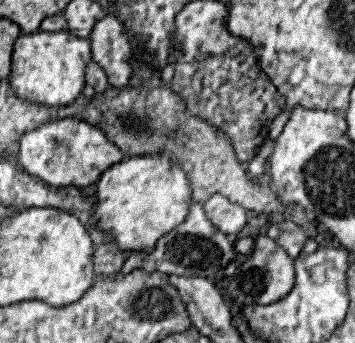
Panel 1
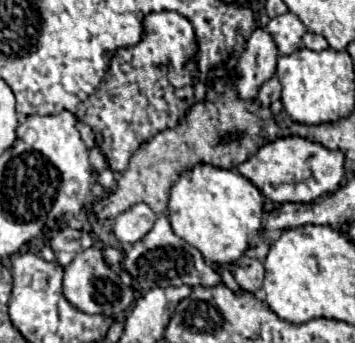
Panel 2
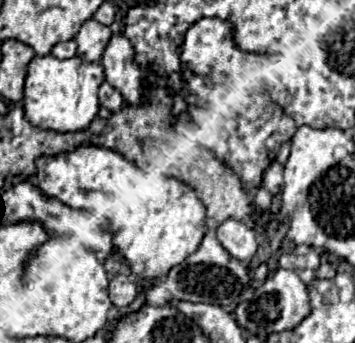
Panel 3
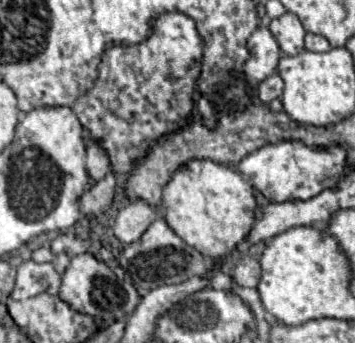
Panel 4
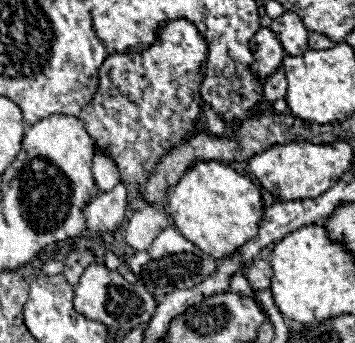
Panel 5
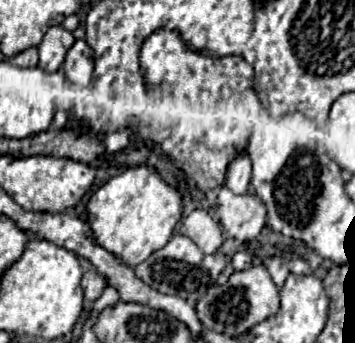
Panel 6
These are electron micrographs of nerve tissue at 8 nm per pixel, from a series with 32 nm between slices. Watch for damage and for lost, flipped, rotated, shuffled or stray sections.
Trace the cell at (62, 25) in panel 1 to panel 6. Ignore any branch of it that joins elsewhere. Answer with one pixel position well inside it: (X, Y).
(29, 58)

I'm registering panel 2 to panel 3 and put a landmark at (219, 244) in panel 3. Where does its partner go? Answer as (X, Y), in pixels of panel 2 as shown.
(151, 227)

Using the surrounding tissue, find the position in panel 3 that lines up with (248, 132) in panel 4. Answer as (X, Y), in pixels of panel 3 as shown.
(132, 139)

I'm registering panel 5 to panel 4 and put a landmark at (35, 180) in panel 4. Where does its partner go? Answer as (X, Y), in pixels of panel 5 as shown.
(44, 192)

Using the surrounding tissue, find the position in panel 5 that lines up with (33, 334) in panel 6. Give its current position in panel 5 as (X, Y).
(320, 319)

